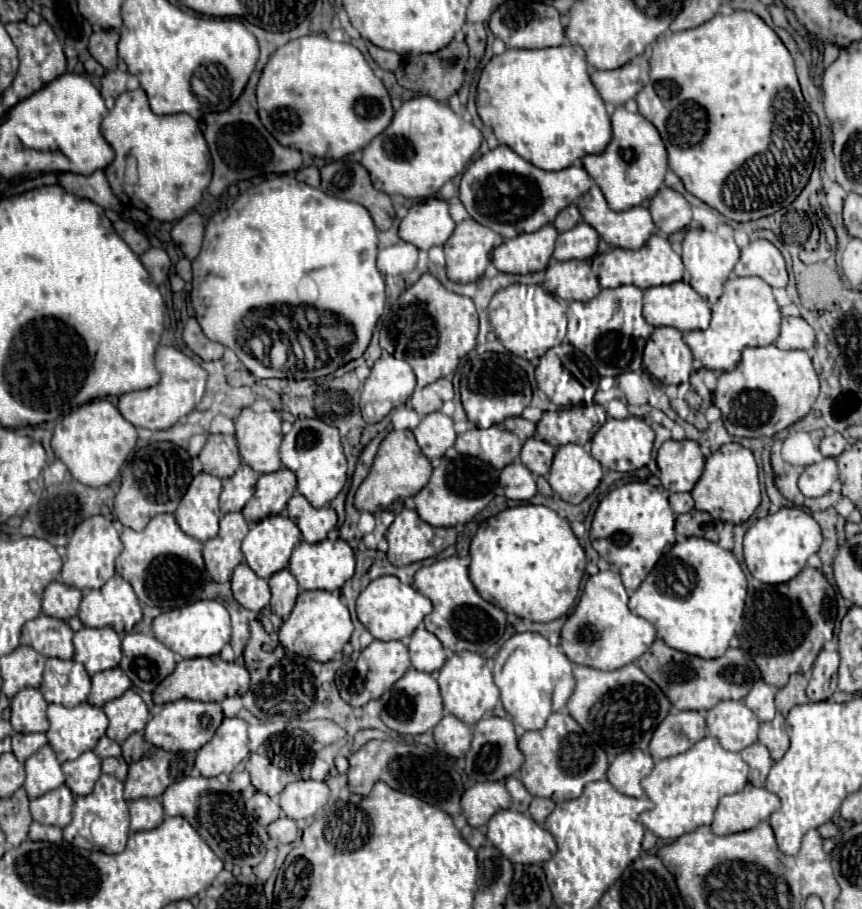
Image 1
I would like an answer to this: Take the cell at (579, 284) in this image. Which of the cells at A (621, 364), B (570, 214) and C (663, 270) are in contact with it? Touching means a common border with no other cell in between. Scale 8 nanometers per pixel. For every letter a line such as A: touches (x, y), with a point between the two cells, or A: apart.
A: touches (583, 300)
B: apart
C: touches (595, 275)

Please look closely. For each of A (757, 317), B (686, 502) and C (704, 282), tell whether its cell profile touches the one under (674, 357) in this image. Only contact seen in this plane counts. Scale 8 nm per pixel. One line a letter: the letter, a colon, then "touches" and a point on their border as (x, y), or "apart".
A: touches (688, 347)
B: apart
C: apart

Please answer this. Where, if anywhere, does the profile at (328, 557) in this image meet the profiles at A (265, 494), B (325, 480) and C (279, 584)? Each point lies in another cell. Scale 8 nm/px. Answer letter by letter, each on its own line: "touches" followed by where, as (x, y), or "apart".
A: apart
B: apart
C: touches (294, 578)

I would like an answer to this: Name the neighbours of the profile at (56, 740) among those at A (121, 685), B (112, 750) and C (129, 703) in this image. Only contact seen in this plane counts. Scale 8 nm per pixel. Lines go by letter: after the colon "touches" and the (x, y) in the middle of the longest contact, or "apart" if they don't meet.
A: touches (94, 705)
B: touches (97, 741)
C: touches (107, 719)

